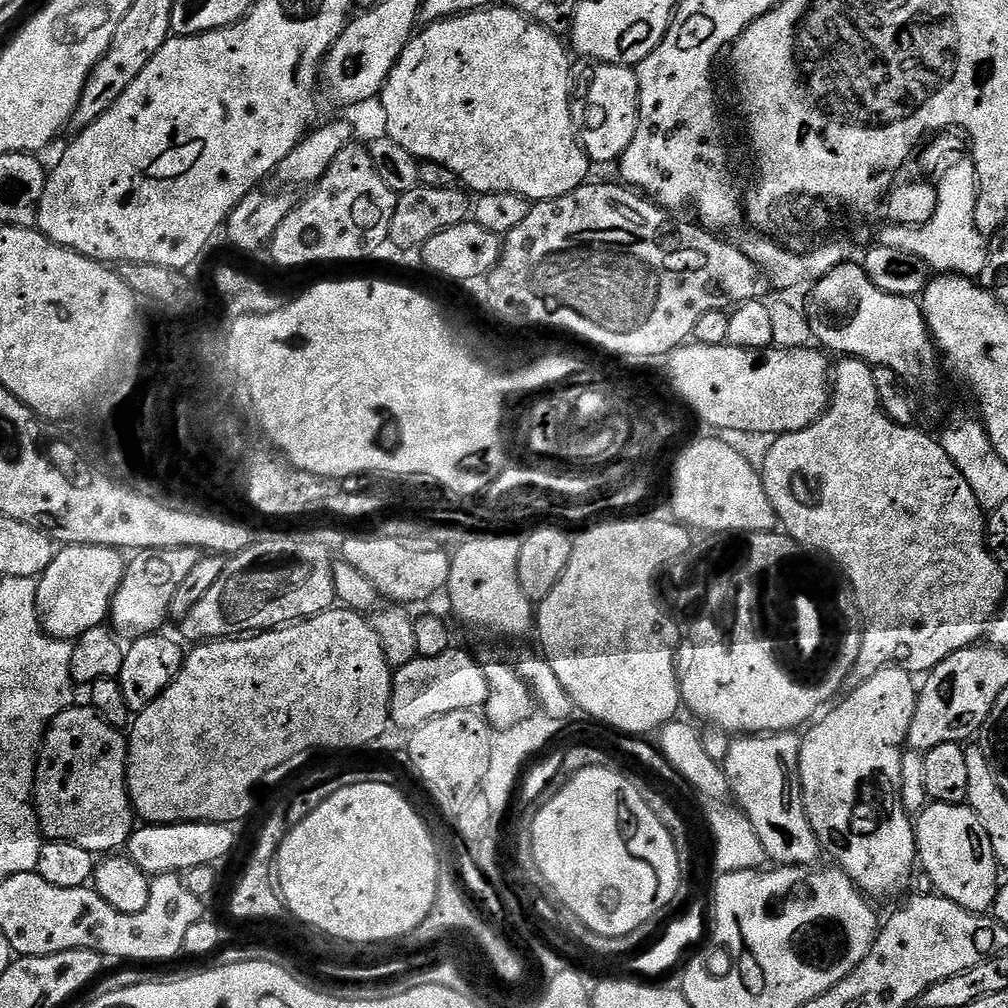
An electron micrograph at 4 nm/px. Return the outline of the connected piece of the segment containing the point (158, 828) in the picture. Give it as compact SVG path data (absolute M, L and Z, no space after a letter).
M193 820L190 824L150 824L137 827L128 839L126 854L149 877L171 872L185 874L198 866L219 865L236 848L236 832L232 824L211 824Z

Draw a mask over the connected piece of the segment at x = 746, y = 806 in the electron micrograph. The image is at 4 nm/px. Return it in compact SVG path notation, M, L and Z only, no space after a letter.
M795 731L741 735L733 739L722 765L731 799L750 826L754 826L754 834L758 834L768 860L781 868L807 868L822 856L804 805L800 781L801 737L796 735Z

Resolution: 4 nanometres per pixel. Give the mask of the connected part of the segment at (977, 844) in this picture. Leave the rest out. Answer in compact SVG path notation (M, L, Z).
M929 803L915 817L916 854L919 867L924 867L928 880L939 895L950 902L958 902L971 912L987 913L996 901L996 890L1001 883L1001 869L994 858L994 846L978 822L978 814L963 804Z

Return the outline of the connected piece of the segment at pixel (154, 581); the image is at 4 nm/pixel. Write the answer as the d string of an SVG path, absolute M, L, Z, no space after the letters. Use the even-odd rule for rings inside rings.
M146 548L135 553L133 560L127 561L124 577L119 590L112 599L110 624L121 637L135 638L151 636L159 633L164 623L169 623L170 602L174 598L174 590L190 575L190 570L199 562L202 552L198 548Z

